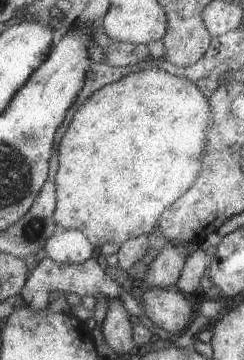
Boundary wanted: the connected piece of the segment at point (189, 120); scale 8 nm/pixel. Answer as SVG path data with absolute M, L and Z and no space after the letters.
M159 67L141 68L139 71L124 76L121 80L100 88L81 106L75 113L73 122L60 144L59 156L61 166L58 168L56 189L58 190L58 205L54 212L55 222L61 229L82 230L96 248L103 246L105 242L128 241L139 235L149 235L157 229L159 219L163 212L181 198L199 178L199 173L204 167L204 150L206 149L207 135L214 125L214 110L210 98L199 90L197 84L189 79L184 79Z

